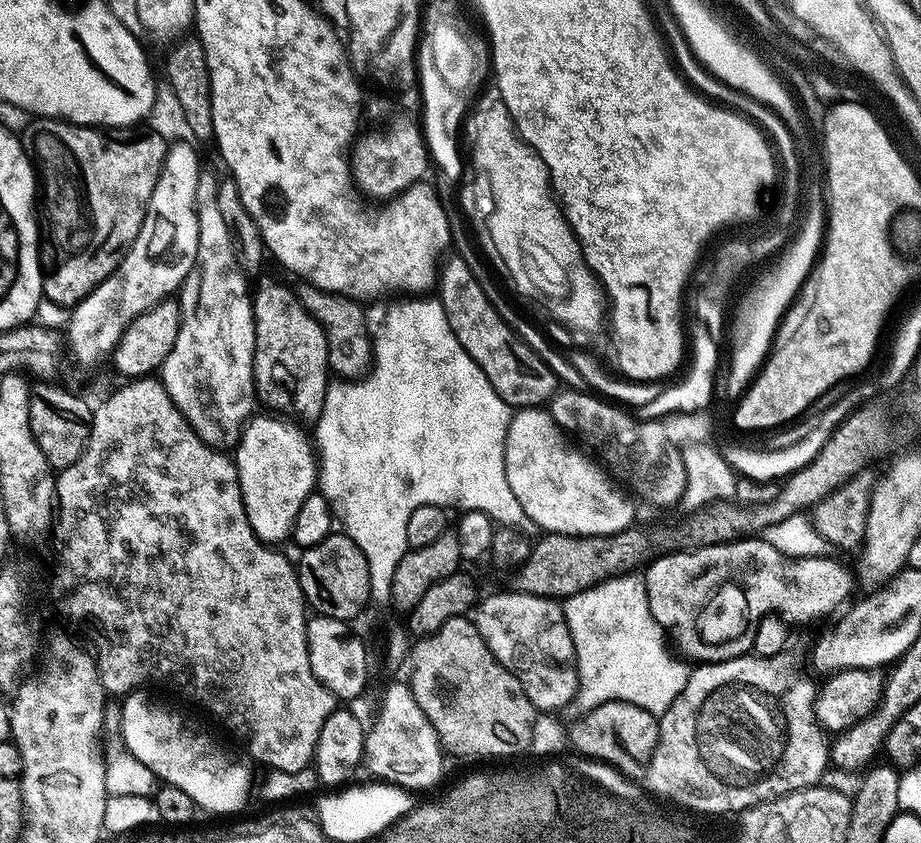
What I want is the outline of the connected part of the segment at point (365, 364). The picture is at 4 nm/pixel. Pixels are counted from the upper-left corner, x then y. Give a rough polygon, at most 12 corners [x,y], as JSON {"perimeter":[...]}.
{"perimeter":[[305,283],[298,295],[328,335],[341,381],[368,376],[374,343],[364,308]]}

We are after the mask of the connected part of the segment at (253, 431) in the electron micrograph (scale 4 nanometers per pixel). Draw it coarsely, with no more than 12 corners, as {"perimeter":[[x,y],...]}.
{"perimeter":[[253,415],[234,448],[256,537],[287,541],[317,487],[298,425]]}

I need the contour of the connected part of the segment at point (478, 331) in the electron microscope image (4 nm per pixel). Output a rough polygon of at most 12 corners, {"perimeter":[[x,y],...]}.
{"perimeter":[[449,255],[438,299],[508,407],[547,405],[557,376]]}

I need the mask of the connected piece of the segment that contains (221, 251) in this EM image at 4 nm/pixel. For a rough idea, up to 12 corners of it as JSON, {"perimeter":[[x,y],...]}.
{"perimeter":[[201,171],[198,254],[158,370],[206,422],[250,418],[249,277]]}

